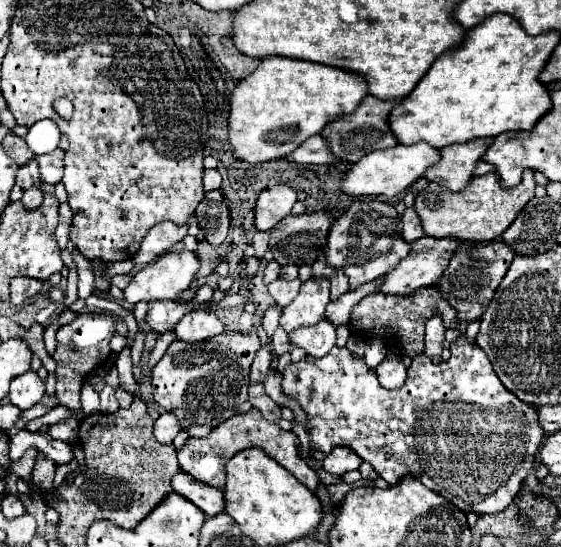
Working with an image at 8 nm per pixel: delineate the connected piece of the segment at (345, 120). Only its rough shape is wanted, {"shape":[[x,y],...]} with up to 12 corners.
{"shape":[[362,98],[320,136],[342,162],[392,148],[388,114],[400,100]]}

